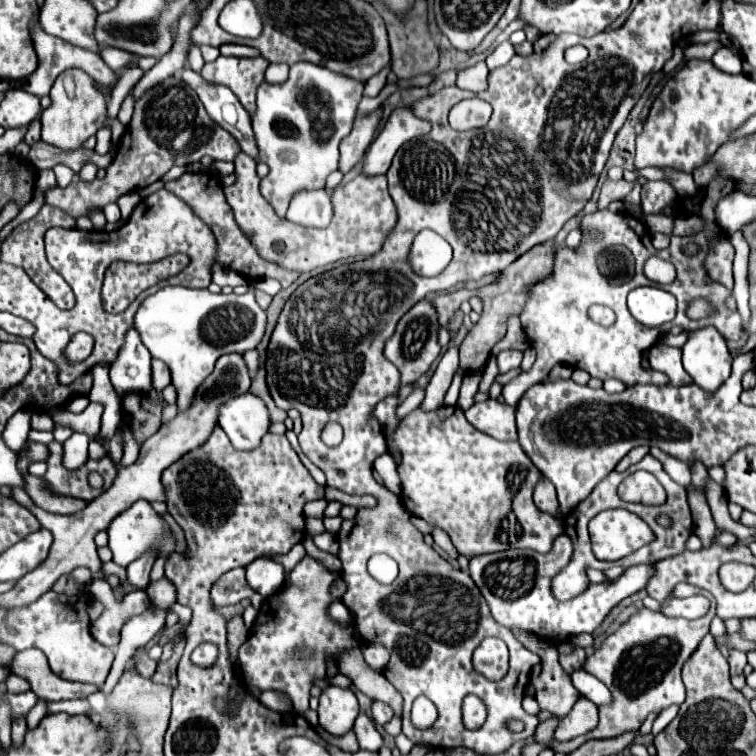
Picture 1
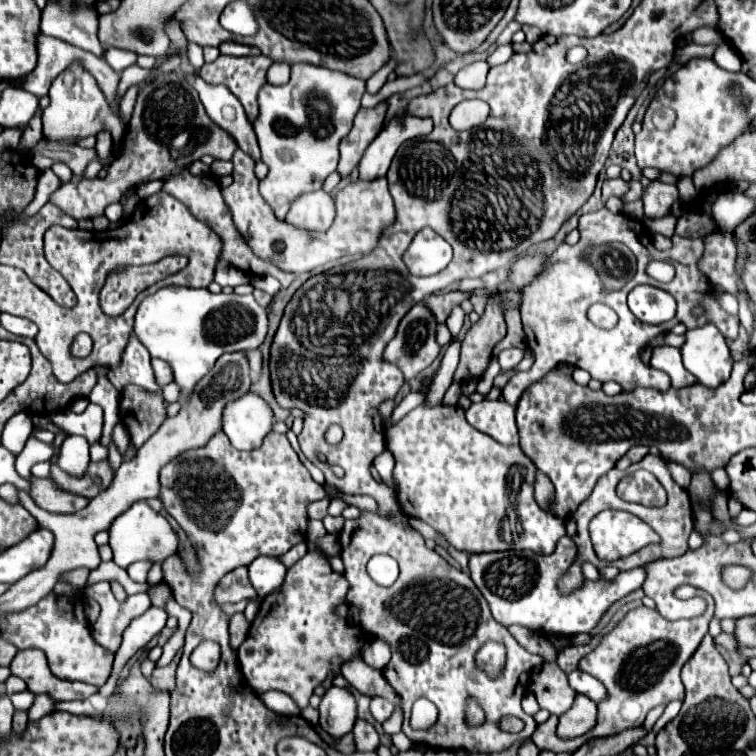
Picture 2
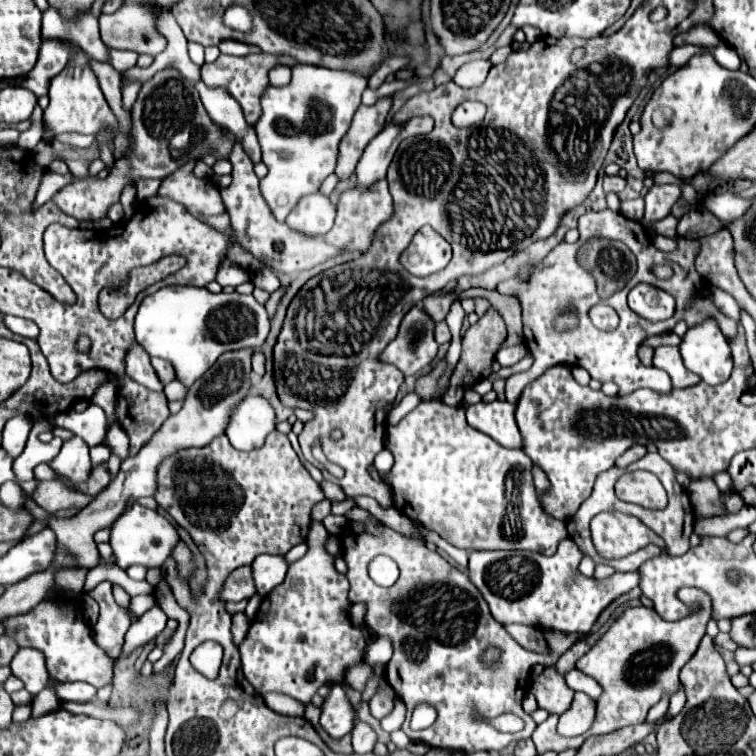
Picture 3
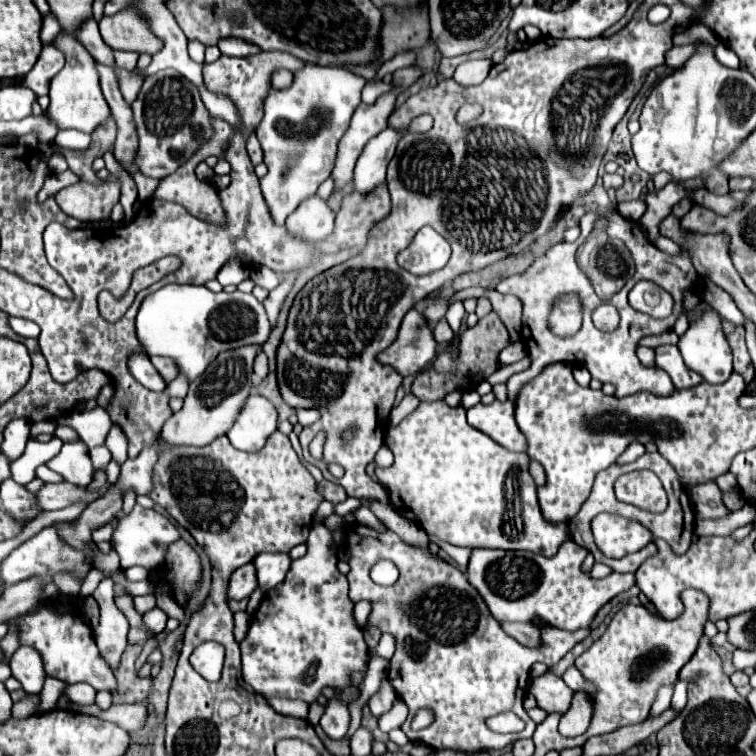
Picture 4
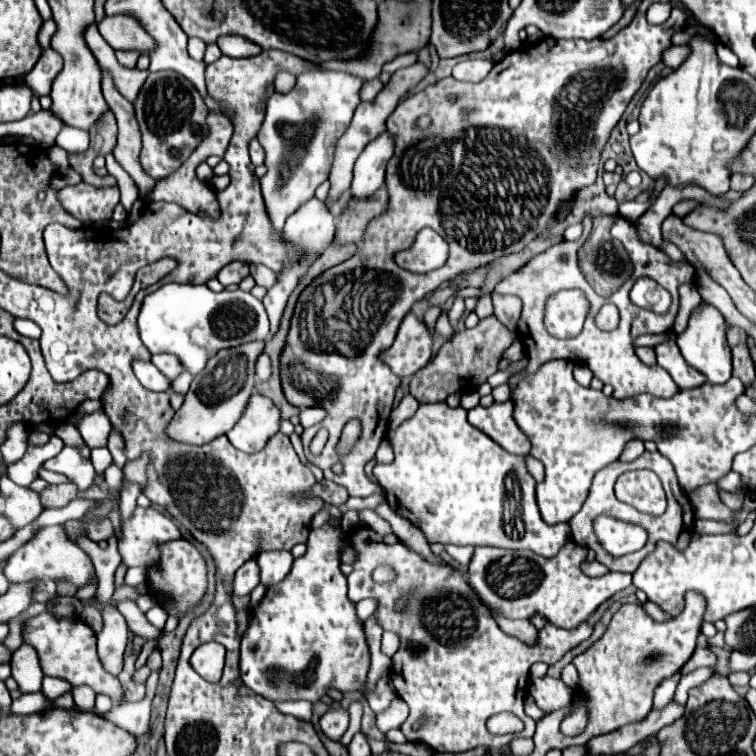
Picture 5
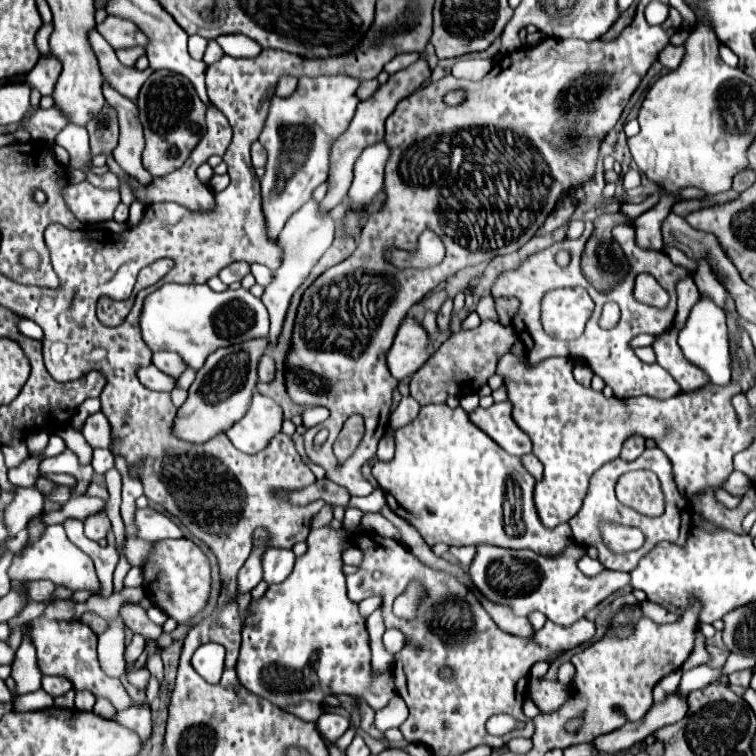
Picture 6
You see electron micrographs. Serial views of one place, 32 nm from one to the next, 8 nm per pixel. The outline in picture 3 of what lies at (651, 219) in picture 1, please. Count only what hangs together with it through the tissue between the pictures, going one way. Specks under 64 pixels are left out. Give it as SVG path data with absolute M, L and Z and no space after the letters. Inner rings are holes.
M670 214L670 216L666 216L664 220L660 220L656 228L658 228L658 234L662 234L662 236L668 236L668 238L676 240L676 238L680 238L680 236L678 236L678 232L676 232L676 226L678 226L678 220Z

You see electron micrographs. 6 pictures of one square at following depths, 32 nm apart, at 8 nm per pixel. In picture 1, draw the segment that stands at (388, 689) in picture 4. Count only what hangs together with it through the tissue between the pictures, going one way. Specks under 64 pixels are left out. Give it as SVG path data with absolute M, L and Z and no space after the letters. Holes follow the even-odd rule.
M374 700L374 702L372 702L372 718L374 718L376 724L384 726L392 716L394 716L394 712L392 712L390 704L380 702L380 700Z

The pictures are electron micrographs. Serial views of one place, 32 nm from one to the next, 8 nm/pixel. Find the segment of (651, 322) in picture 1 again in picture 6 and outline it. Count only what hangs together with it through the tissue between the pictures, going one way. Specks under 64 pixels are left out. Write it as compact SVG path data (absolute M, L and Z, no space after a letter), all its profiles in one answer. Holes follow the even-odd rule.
M646 272L638 274L638 278L636 278L636 298L640 302L652 304L656 308L664 308L664 304L668 304L668 294L664 292L664 288L660 288L656 278Z

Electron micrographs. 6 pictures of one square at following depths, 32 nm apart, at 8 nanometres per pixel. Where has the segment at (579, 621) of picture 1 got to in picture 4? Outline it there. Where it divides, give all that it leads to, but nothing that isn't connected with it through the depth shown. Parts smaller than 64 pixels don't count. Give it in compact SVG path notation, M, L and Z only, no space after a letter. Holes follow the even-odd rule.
M566 540L560 546L560 552L552 558L528 550L512 552L476 548L472 550L468 564L468 582L480 592L496 620L532 622L534 618L540 618L544 624L562 630L588 628L596 612L610 598L634 586L634 574L612 572L606 578L594 580L580 570L586 554L588 552L572 540Z

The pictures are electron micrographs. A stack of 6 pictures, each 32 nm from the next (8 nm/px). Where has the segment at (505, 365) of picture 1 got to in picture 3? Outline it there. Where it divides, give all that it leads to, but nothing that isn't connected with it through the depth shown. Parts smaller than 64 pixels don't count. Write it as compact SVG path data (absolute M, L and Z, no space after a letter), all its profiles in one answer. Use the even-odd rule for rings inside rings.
M516 344L516 346L508 346L508 348L502 348L496 356L496 360L500 362L500 366L512 366L516 364L518 360L522 360L526 356L526 346L524 344Z

